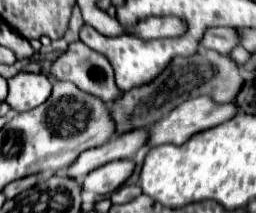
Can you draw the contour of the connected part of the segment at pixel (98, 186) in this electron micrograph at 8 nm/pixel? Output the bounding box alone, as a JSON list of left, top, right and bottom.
[80,160,134,196]

